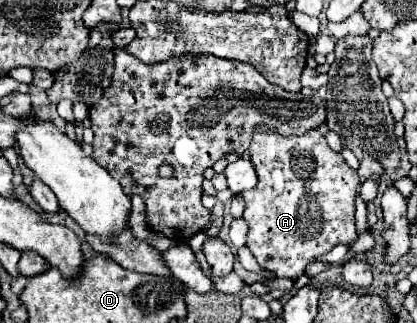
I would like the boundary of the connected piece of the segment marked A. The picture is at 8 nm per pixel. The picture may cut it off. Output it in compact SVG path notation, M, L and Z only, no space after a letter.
M313 128L305 136L281 136L277 132L253 132L251 140L251 162L257 170L259 184L253 190L243 192L245 212L243 218L249 226L247 246L257 262L271 270L277 278L297 280L309 264L327 254L337 244L353 244L359 234L355 226L355 186L359 184L357 170L353 170L339 152L331 150L325 136Z

